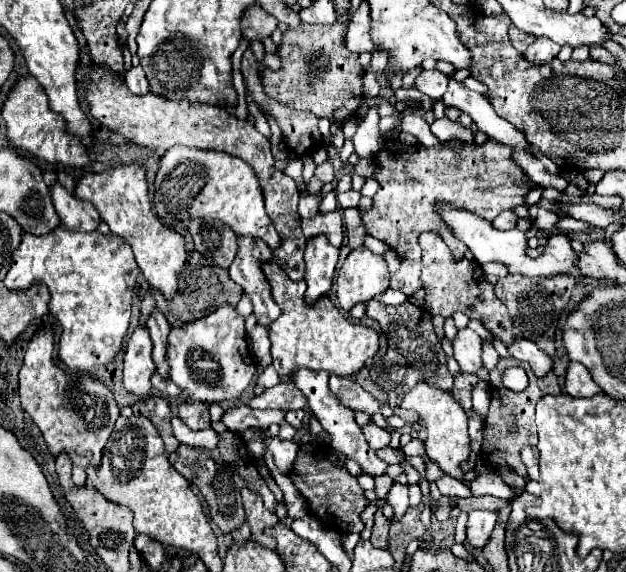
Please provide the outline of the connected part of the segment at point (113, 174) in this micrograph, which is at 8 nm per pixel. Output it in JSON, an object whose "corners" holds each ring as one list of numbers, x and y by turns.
{"corners":[[126,164,104,174,86,174,78,182,74,196,86,202,92,202,96,206,102,220,110,226,110,232,118,234,132,246,136,264,144,274,148,286,152,290,162,292,162,296,170,302,178,292,178,278,186,264,188,254,184,248,184,236,164,226,152,214,144,168,138,164]]}

